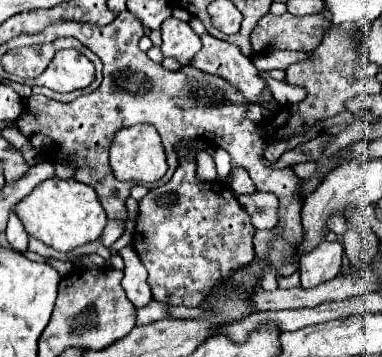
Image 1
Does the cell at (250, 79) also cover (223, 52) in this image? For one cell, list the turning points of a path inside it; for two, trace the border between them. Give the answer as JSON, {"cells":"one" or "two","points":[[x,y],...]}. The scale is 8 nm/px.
{"cells":"one","points":[[241,61]]}

